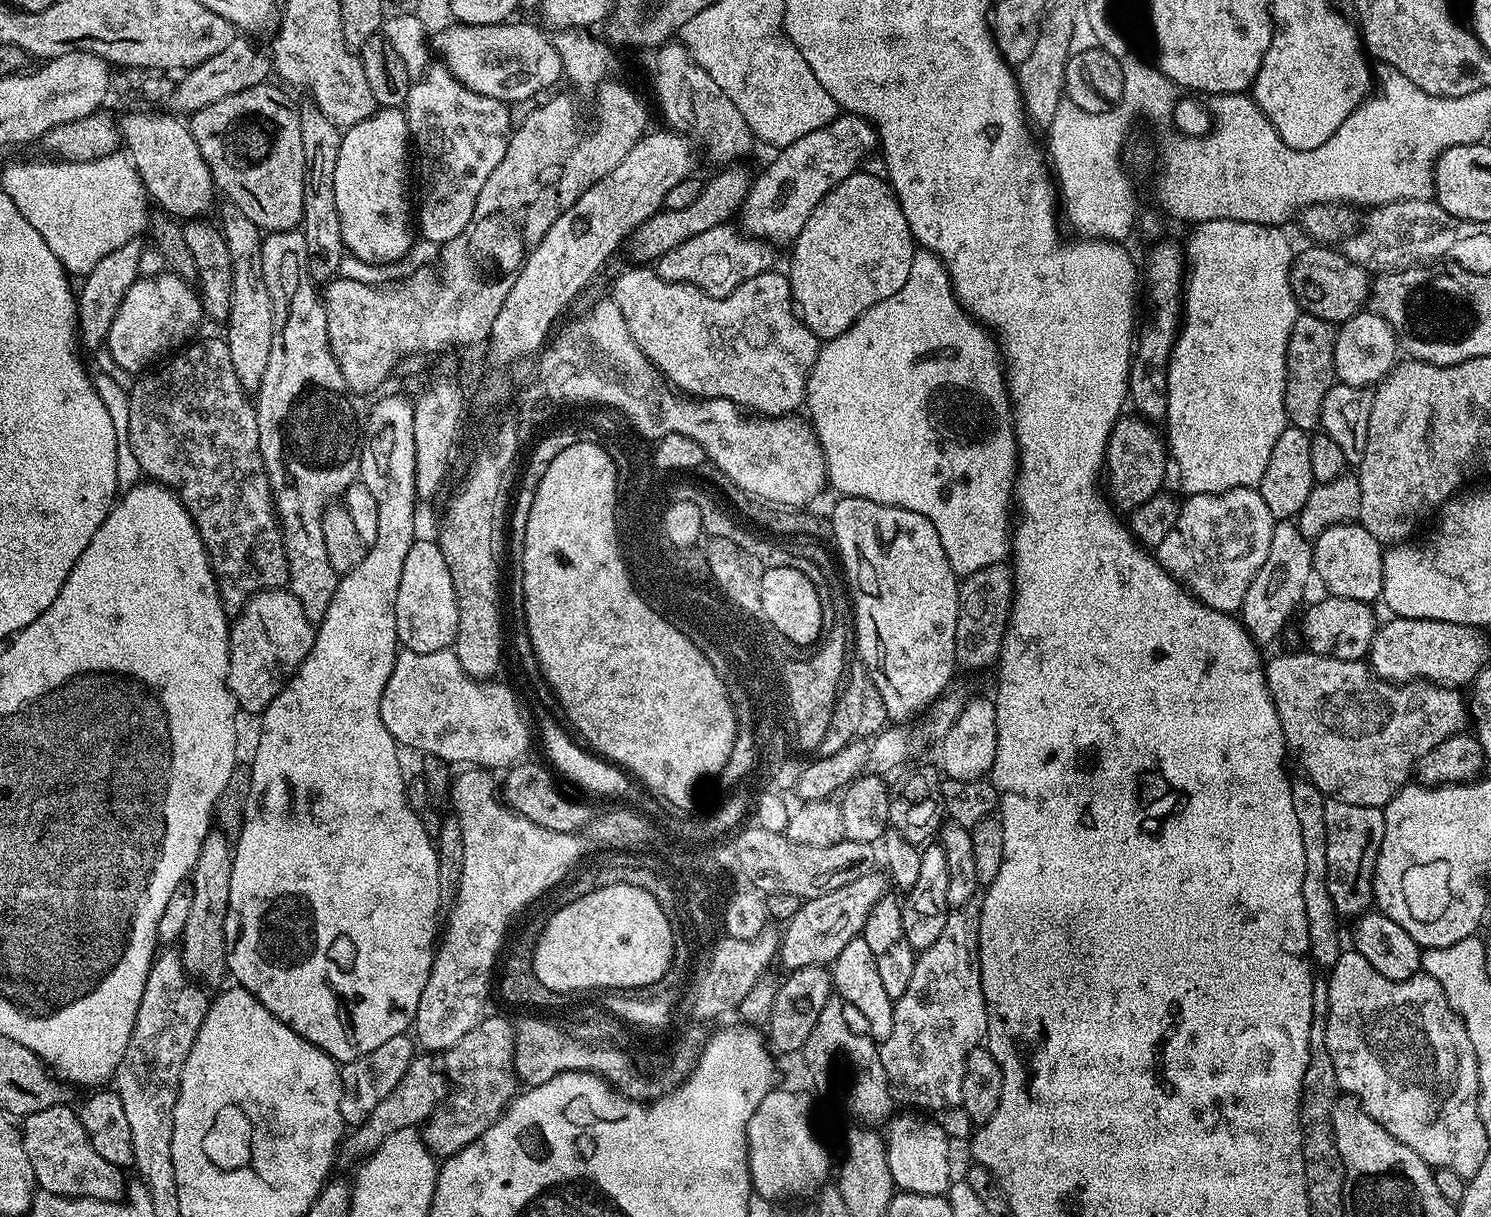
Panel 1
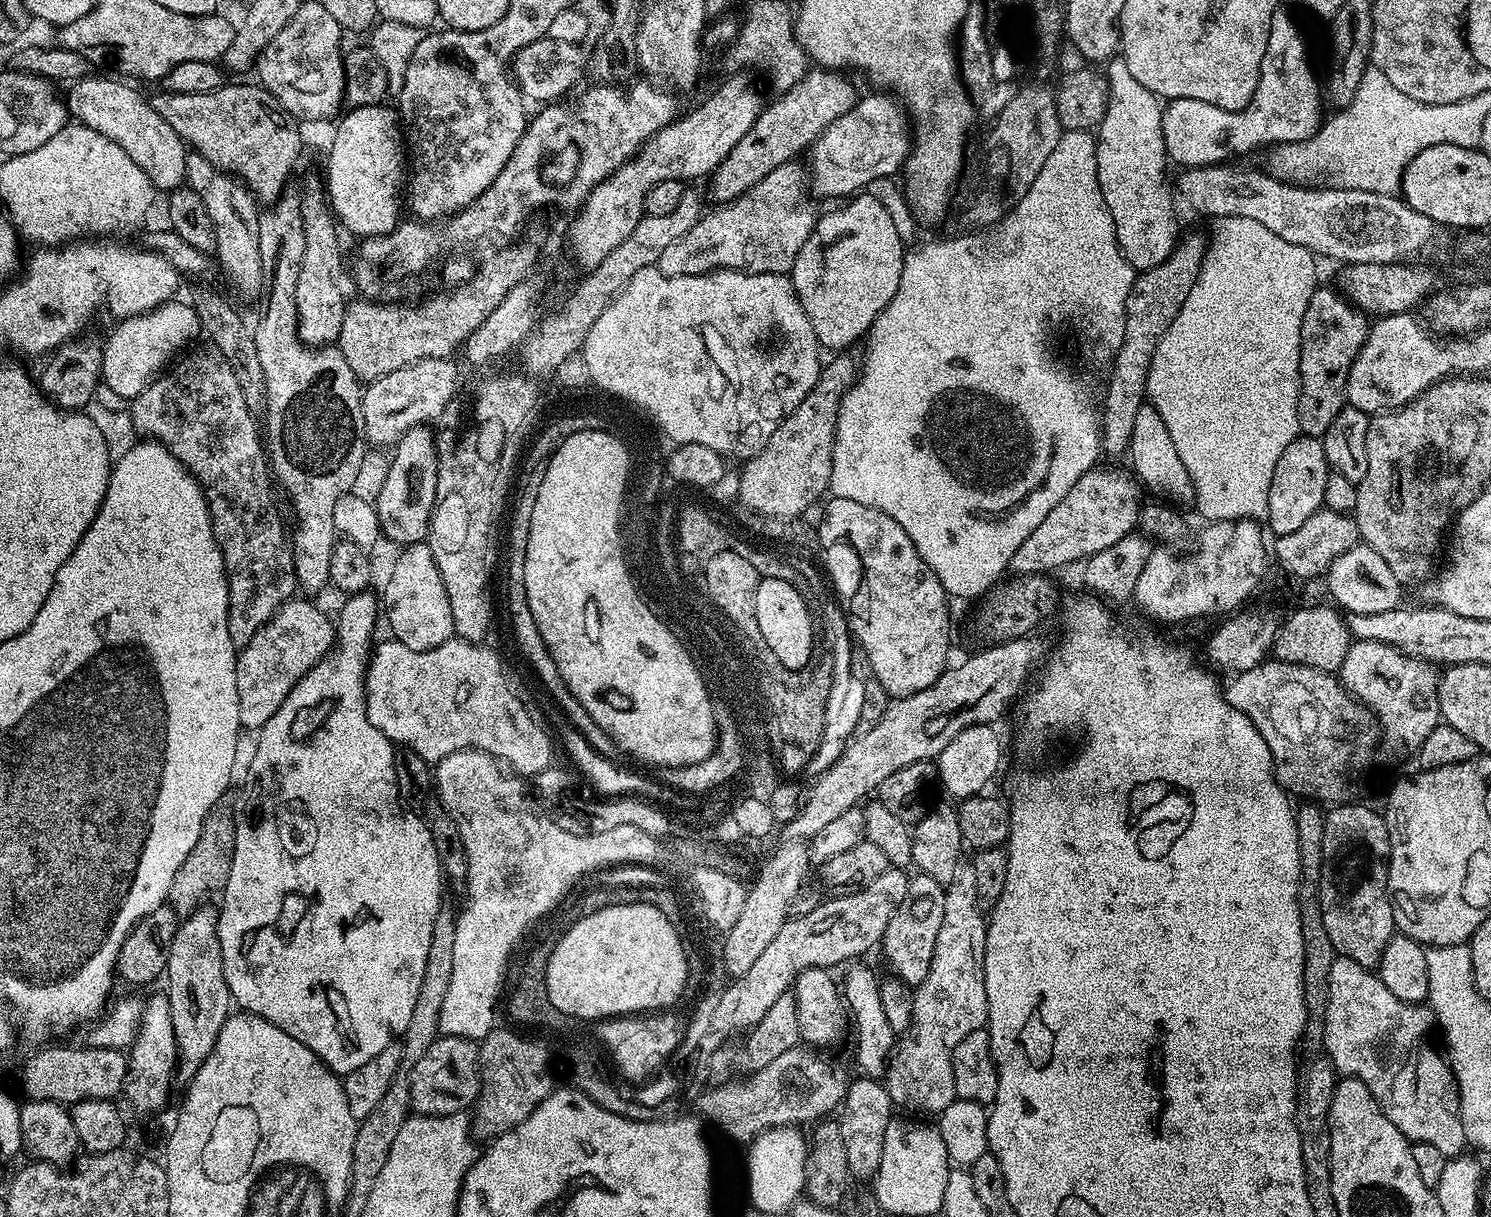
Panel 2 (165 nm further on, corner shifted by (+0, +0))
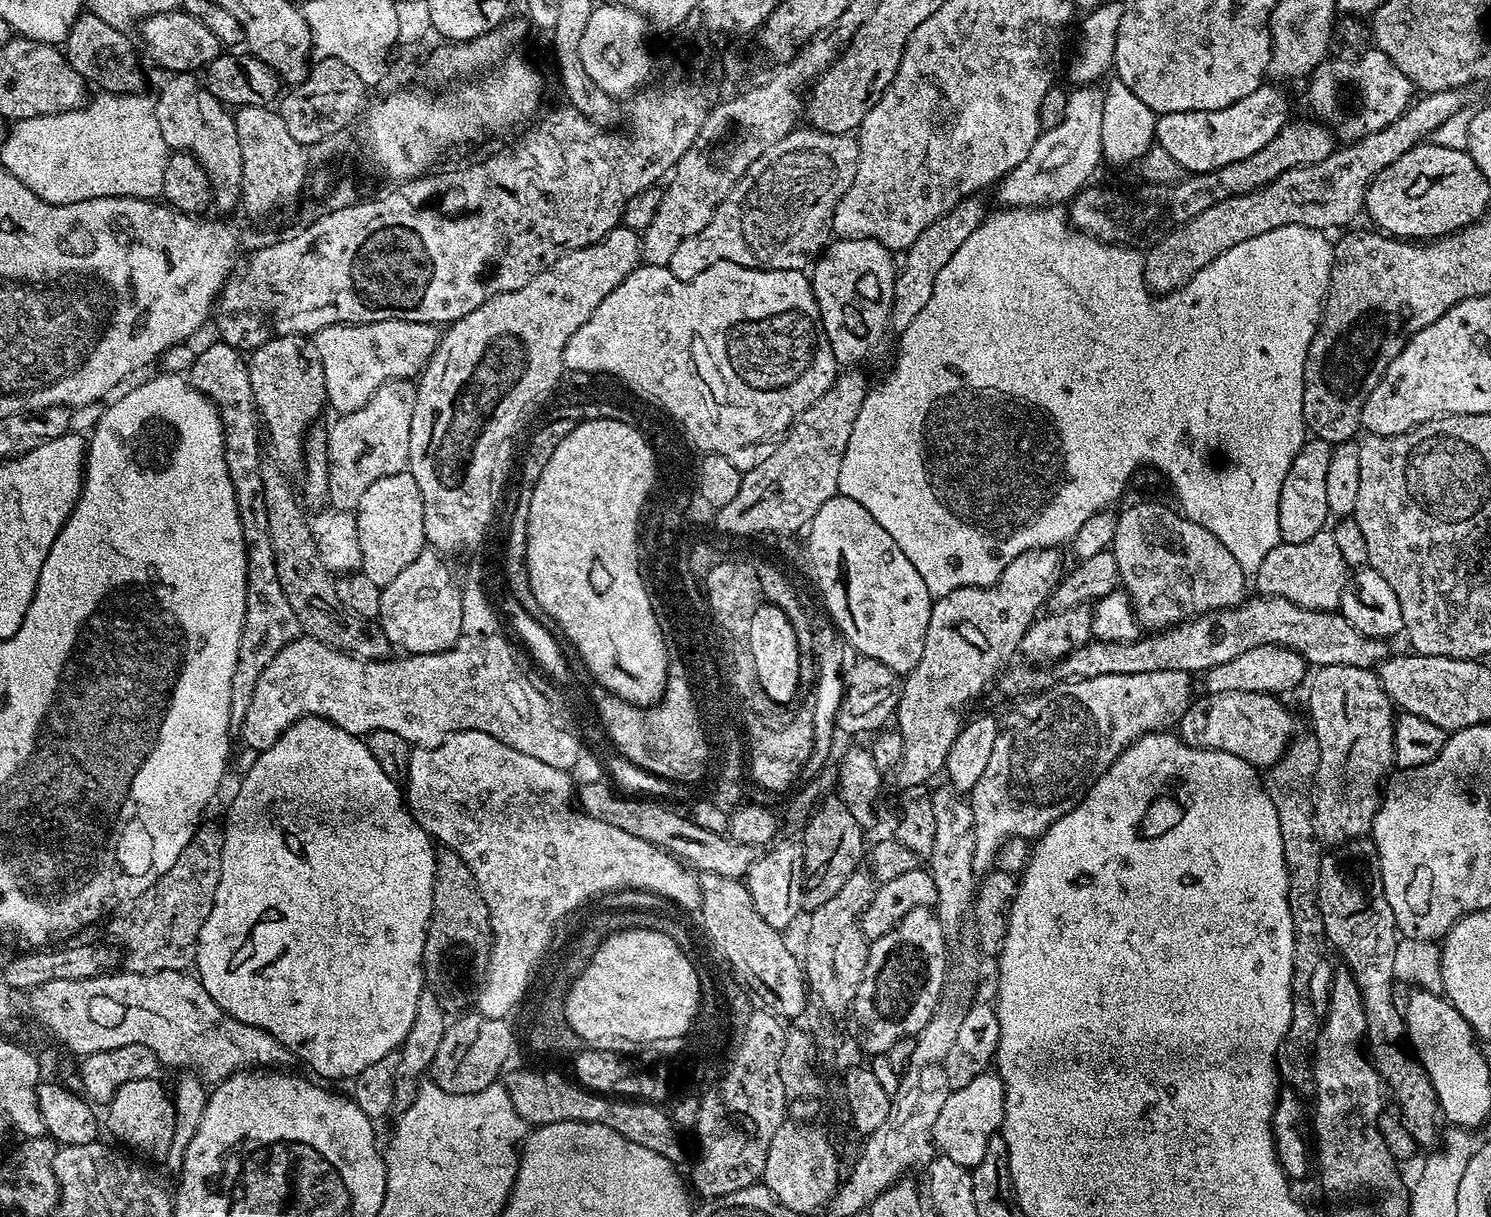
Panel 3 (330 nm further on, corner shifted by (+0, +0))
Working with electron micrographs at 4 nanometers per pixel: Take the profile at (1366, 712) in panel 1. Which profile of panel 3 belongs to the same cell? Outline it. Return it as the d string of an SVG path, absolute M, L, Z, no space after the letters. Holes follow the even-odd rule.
M1223 692L1217 696L1204 694L1201 700L1200 697L1193 699L1186 714L1182 714L1178 735L1191 748L1211 748L1213 752L1229 752L1257 770L1267 770L1282 759L1285 748L1297 731L1291 710L1280 700L1283 699L1279 695L1270 692Z

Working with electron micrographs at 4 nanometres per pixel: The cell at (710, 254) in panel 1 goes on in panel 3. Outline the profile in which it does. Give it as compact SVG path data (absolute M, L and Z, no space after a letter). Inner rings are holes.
M809 126L797 127L792 132L786 134L781 141L770 147L748 170L741 179L730 190L730 194L726 194L726 198L714 210L714 218L710 218L710 222L706 222L706 226L702 226L702 230L698 230L698 234L690 234L690 238L686 238L686 242L678 245L678 250L674 250L674 255L670 258L668 269L674 274L674 278L679 280L693 280L698 278L698 274L702 274L702 270L706 270L710 266L714 266L718 262L734 262L738 266L746 266L747 268L765 268L766 270L804 270L815 261L816 257L828 247L830 237L833 235L832 219L834 218L834 210L838 206L838 202L842 198L842 194L846 194L846 190L850 190L850 182L854 182L854 174L858 174L858 158L860 157L860 146L855 135L844 135L822 133Z

